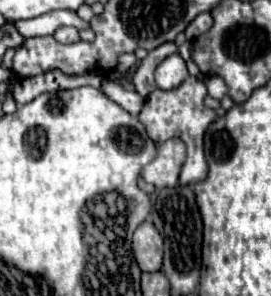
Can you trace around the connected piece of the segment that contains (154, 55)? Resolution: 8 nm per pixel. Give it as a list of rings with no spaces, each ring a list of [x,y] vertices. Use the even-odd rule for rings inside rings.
[[[162,43],[160,47],[152,49],[134,69],[132,73],[132,83],[136,87],[136,91],[142,97],[148,97],[156,85],[154,85],[154,69],[172,53],[178,53],[178,45],[176,43]]]

